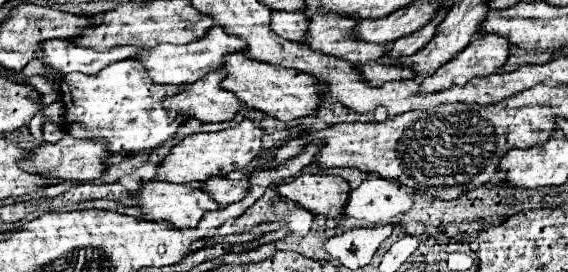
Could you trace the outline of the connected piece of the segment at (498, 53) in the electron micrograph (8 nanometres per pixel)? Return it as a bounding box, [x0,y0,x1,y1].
[422,36,514,92]

